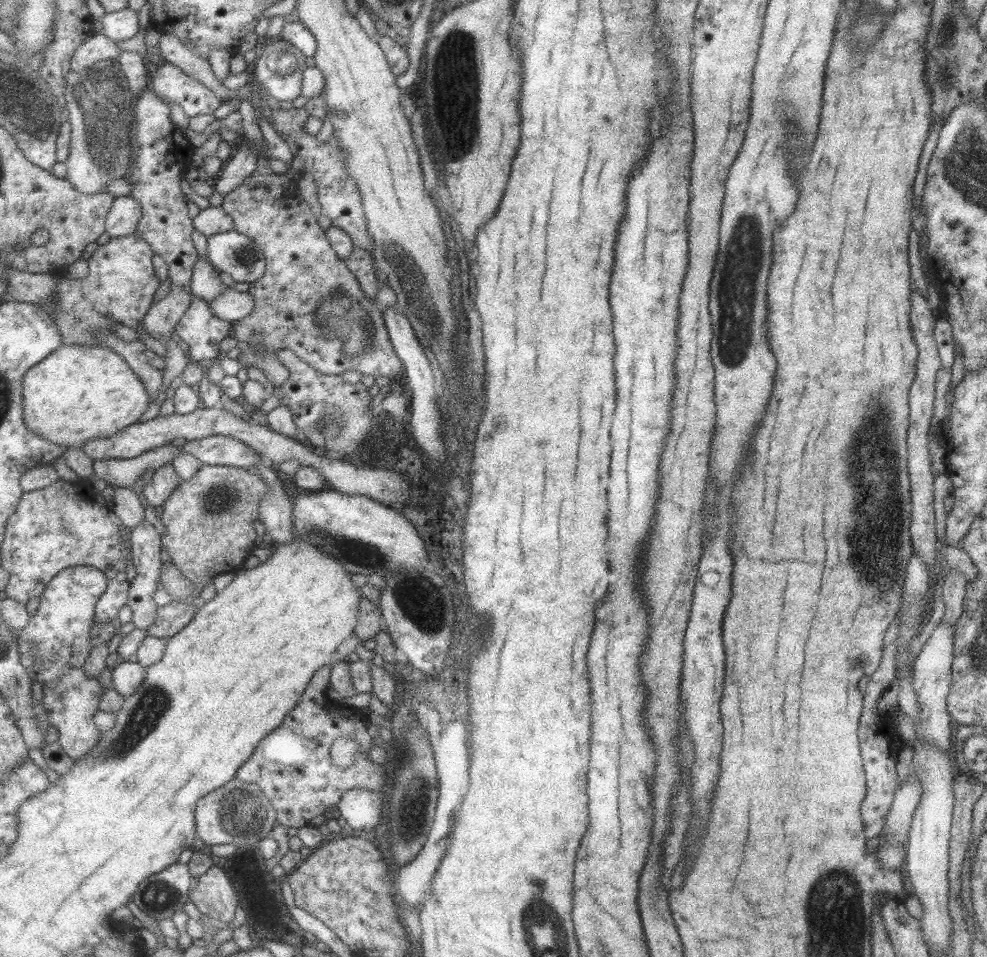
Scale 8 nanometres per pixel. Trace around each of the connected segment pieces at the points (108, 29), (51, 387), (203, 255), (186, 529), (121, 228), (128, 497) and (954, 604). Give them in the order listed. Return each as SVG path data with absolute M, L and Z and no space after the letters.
M129 7L115 11L105 12L95 22L95 28L113 42L127 40L139 30L137 12Z
M61 344L23 376L23 420L37 436L64 448L109 438L133 424L150 403L143 383L107 346Z
M193 230L191 241L197 252L197 262L193 265L190 278L190 292L193 296L211 303L217 296L223 294L228 287L219 279L219 272L209 265L207 260L207 237Z
M201 465L197 472L181 482L171 491L163 502L160 521L165 533L160 536L162 549L168 554L171 564L175 565L187 580L195 586L197 594L216 574L241 569L254 547L255 531L253 520L258 518L259 501L268 492L264 478L253 469L225 465Z
M116 196L109 207L105 220L105 231L109 237L127 236L136 232L142 215L139 203L131 196Z
M116 487L109 504L125 528L135 528L143 520L145 503L130 487Z
M949 569L942 586L940 586L941 600L944 602L944 615L941 621L947 623L953 630L962 611L967 581L958 570Z

